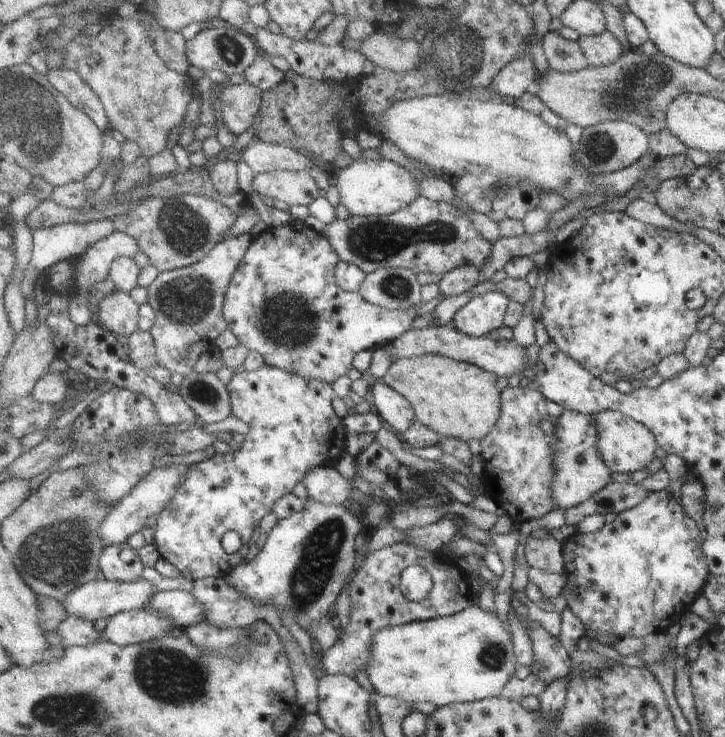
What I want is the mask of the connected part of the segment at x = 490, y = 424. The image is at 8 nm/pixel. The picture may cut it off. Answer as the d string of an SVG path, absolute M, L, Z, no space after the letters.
M427 354L391 364L382 381L411 402L419 423L437 434L467 442L489 436L501 416L501 392L497 376L474 364Z

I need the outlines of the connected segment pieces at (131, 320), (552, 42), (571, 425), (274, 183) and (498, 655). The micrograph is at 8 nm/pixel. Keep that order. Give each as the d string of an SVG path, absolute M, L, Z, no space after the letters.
M115 290L101 300L98 321L123 340L139 330L140 305L125 290Z
M551 30L543 38L546 61L553 70L576 73L590 66L578 41L565 39L557 31Z
M564 409L562 414L555 419L557 427L557 444L553 446L553 500L559 508L570 509L573 506L587 502L593 494L607 488L613 483L613 474L609 466L603 462L599 452L599 430L595 418L590 414Z
M278 170L261 173L252 179L252 188L258 195L282 200L289 206L311 206L319 198L317 182L305 172Z
M476 605L468 606L459 614L381 629L373 638L372 651L373 658L366 673L375 693L403 702L430 702L437 707L499 697L507 683L516 676L518 664L509 627L496 611L487 612Z

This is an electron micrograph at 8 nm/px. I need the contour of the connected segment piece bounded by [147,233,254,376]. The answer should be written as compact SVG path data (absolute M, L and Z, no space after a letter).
M249 233L225 239L217 244L205 258L202 258L201 262L185 268L158 273L153 283L147 287L147 302L157 311L157 322L150 330L157 346L157 360L159 360L159 365L171 374L178 372L183 376L189 376L203 354L213 354L218 349L217 340L224 330L228 329L228 319L224 315L227 289L253 239Z

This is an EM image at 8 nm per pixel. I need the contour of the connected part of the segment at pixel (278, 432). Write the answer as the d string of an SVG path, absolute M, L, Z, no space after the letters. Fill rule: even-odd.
M265 365L263 368L256 371L238 371L235 374L235 378L233 378L227 386L229 394L231 394L233 415L243 422L248 423L250 427L246 440L241 444L238 451L232 451L225 455L216 453L210 459L205 459L200 463L193 463L187 467L187 480L179 486L177 494L173 496L173 502L171 502L169 506L165 506L165 510L163 510L161 514L158 514L153 537L154 544L157 545L162 557L175 566L180 571L181 575L187 576L193 581L209 577L225 578L233 568L237 568L237 566L247 558L247 554L249 554L249 550L251 550L249 545L252 542L251 538L253 538L255 528L259 528L259 524L261 524L261 520L263 520L265 514L269 514L269 512L273 513L274 505L280 498L291 494L291 492L295 490L297 484L303 483L307 472L309 472L311 468L319 468L319 466L334 467L335 464L343 458L343 454L345 454L345 438L347 438L348 430L345 428L344 417L341 418L341 416L337 416L337 412L333 410L333 398L335 398L336 394L335 389L329 383L323 382L323 380L307 379L299 374L293 374L293 372L289 372L288 370L277 368L277 366ZM229 531L237 532L242 540L241 548L234 554L227 554L225 548L223 548L223 544L221 544L223 534Z

